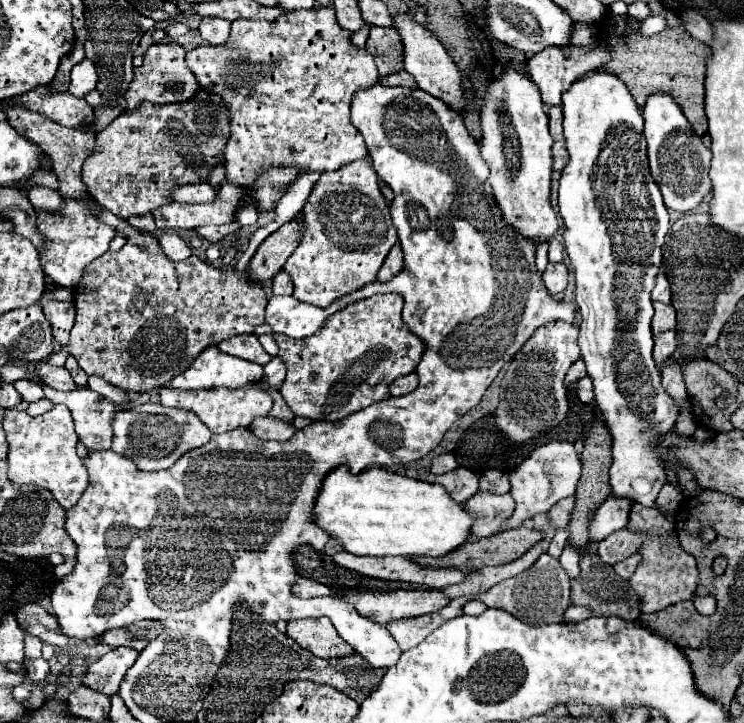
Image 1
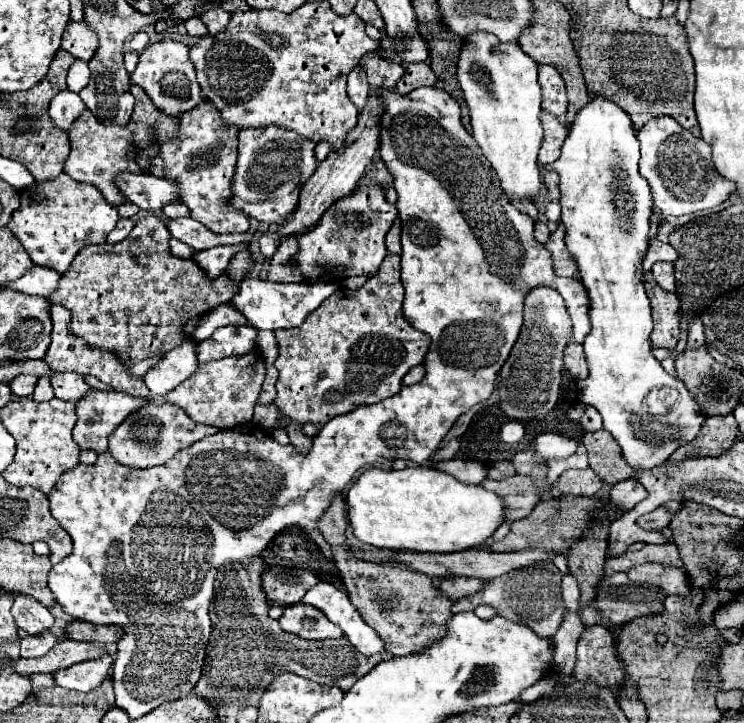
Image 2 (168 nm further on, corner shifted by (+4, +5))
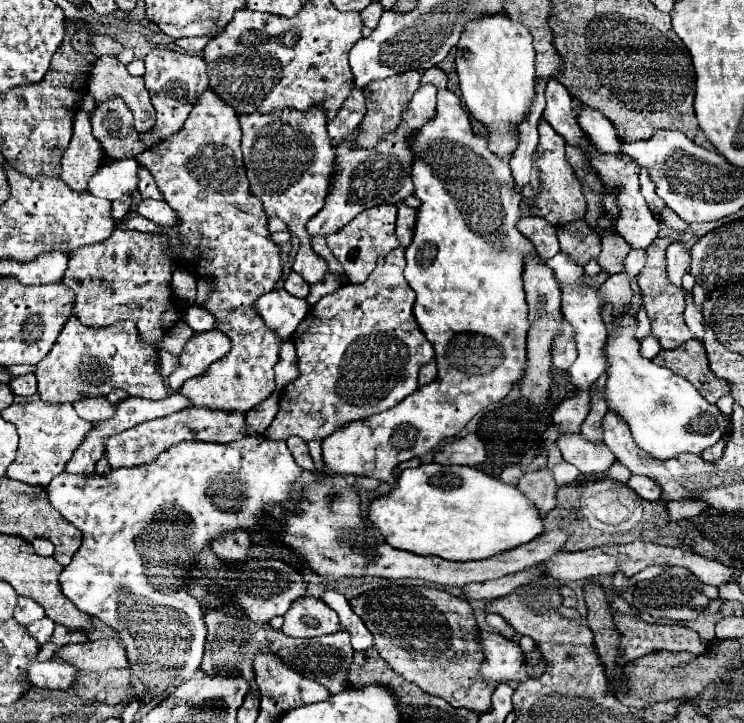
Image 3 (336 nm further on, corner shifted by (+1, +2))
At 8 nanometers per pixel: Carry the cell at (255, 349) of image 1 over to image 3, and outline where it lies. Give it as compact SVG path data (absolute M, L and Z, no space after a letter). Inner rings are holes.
M219 330L193 334L179 354L181 364L169 376L169 388L179 390L185 380L203 374L215 360L221 360L229 352L229 340Z

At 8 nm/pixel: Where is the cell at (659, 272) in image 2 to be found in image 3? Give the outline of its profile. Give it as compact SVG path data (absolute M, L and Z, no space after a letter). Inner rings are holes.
M673 242L667 248L667 276L677 288L681 288L681 278L689 272L689 264L691 264L689 250L681 242Z

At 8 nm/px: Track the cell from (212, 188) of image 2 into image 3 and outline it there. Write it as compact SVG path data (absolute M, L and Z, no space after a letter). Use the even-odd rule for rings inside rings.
M207 88L183 128L161 140L161 144L147 148L137 156L137 162L151 170L165 202L177 214L177 224L175 228L161 228L133 214L121 226L149 234L165 234L169 238L169 258L179 268L185 268L197 278L213 280L215 290L209 294L203 308L217 318L217 330L231 340L229 354L213 362L205 374L187 380L179 392L197 408L237 410L245 414L275 390L273 366L277 364L281 338L259 318L255 302L261 294L275 290L275 284L281 280L283 262L281 248L271 240L267 228L269 218L265 218L263 204L249 192L241 158L237 112Z

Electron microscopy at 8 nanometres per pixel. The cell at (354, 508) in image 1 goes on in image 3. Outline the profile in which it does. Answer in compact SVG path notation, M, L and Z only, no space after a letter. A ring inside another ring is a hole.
M435 462L421 464L405 470L397 478L397 488L391 494L377 498L369 506L369 520L381 536L399 550L407 550L421 556L439 556L453 562L485 560L499 556L501 552L513 550L543 532L543 516L537 512L533 502L511 484L505 484L479 468L469 466L439 466Z

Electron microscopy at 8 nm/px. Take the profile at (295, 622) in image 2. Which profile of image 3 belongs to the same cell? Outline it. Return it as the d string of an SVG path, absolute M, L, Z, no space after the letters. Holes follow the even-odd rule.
M313 596L295 600L283 618L285 624L281 632L295 638L313 638L341 630L337 614L323 600Z

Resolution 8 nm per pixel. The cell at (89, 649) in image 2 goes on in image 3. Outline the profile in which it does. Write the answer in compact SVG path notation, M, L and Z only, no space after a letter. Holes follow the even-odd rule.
M89 640L83 644L69 644L57 650L55 662L67 662L81 670L109 670L129 668L125 648L117 640Z

